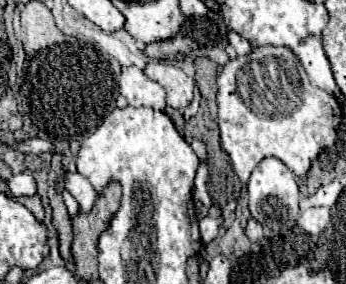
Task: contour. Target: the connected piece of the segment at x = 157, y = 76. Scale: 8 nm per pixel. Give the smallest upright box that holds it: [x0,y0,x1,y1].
[145,61,195,109]

